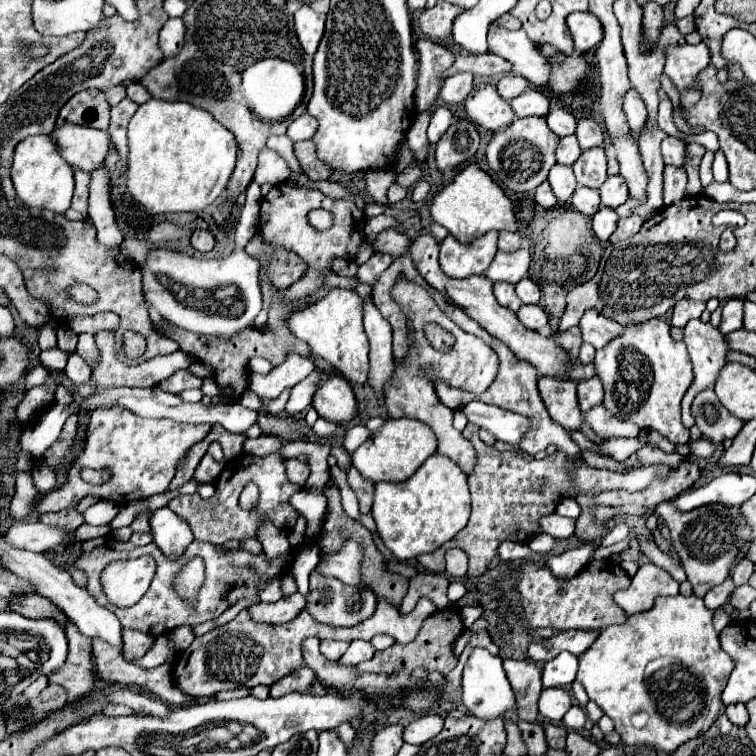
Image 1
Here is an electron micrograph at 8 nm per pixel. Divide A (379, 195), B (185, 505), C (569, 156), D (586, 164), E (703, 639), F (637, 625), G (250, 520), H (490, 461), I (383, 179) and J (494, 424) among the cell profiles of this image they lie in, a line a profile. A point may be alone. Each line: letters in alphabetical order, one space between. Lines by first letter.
A I
B G
C
D
E F
H
J

